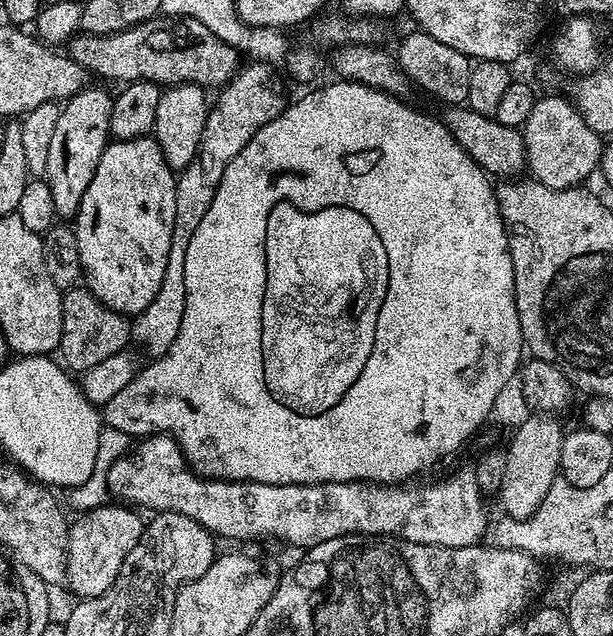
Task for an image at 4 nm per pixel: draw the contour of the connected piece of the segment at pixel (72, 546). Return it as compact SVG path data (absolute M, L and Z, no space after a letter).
M114 505L118 506L98 506L69 523L65 585L70 586L75 599L95 598L108 592L120 572L120 564L124 564L124 556L128 556L140 540L144 529L143 515L129 505Z

